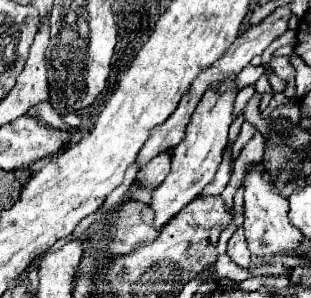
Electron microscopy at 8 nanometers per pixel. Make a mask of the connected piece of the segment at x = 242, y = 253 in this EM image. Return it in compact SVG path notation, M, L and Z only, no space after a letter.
M240 225L234 235L230 237L228 241L228 257L240 265L240 267L248 267L250 265L250 253L248 253L248 243L246 243L246 237L244 237L244 225Z

